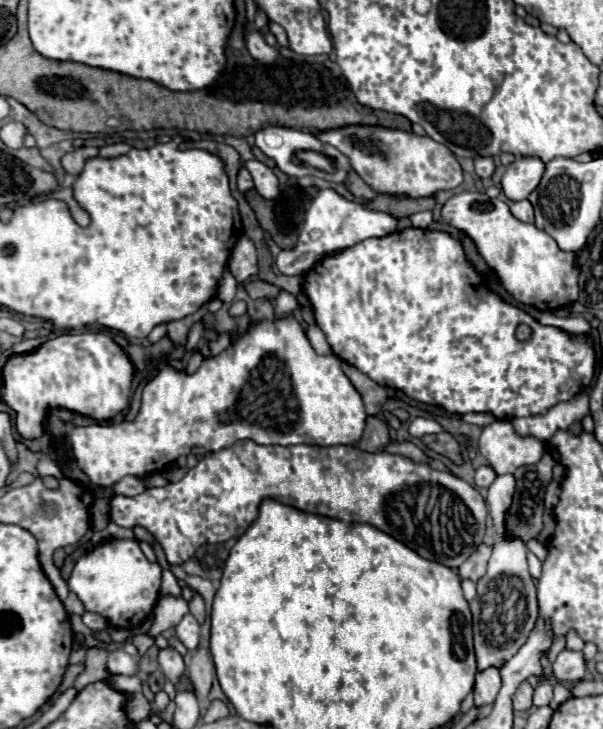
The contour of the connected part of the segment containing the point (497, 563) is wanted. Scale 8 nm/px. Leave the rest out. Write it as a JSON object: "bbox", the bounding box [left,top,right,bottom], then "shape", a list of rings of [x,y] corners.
{"bbox":[470,475,538,671],"shape":[[[498,475],[496,481],[488,487],[488,509],[496,527],[496,543],[492,545],[492,557],[488,561],[486,581],[478,581],[478,593],[470,601],[472,617],[474,617],[474,651],[478,661],[478,671],[496,665],[502,669],[508,663],[508,657],[514,657],[528,639],[528,633],[536,627],[538,621],[538,599],[536,585],[528,573],[526,565],[526,545],[524,541],[508,541],[504,537],[504,513],[508,513],[508,505],[512,505],[514,495],[514,477]]]}

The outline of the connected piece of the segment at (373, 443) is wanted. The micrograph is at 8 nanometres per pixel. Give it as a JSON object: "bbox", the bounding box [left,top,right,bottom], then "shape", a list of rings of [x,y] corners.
{"bbox":[358,417,390,453],"shape":[[[368,417],[366,421],[366,429],[362,433],[362,439],[358,443],[358,447],[362,451],[368,451],[368,453],[378,453],[382,451],[386,445],[390,443],[390,437],[388,437],[388,429],[382,421],[378,421],[378,417]]]}

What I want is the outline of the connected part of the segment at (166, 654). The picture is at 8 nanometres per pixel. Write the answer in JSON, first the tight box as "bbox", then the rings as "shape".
{"bbox":[158,647,184,685],"shape":[[[168,647],[168,649],[160,651],[158,659],[160,659],[160,669],[164,671],[164,675],[170,679],[172,685],[176,685],[184,673],[184,661],[182,661],[180,653],[176,649]]]}

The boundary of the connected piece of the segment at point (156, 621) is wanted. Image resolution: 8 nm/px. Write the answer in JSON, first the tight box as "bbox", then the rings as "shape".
{"bbox":[150,595,188,635],"shape":[[[160,595],[158,603],[153,609],[153,623],[150,635],[160,635],[162,631],[176,627],[180,619],[188,613],[188,601],[184,597],[172,597],[172,595]]]}

